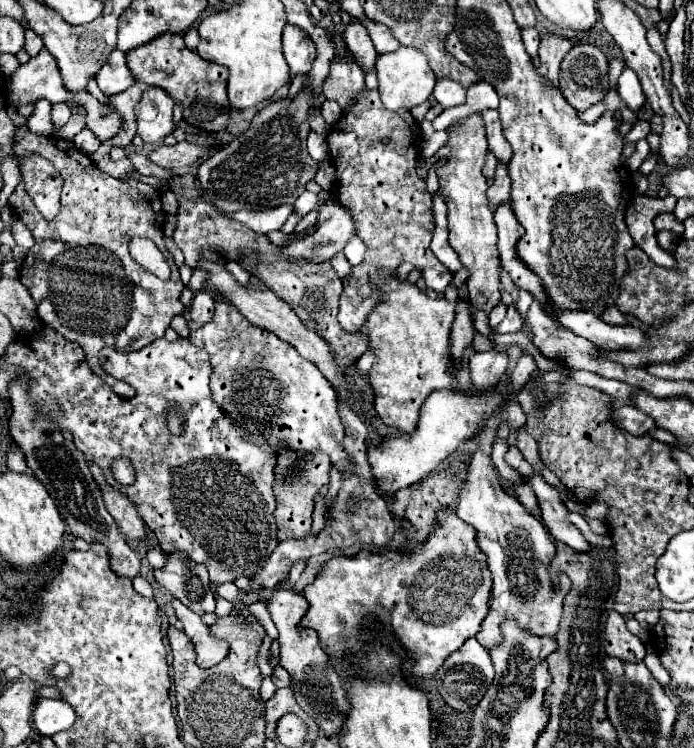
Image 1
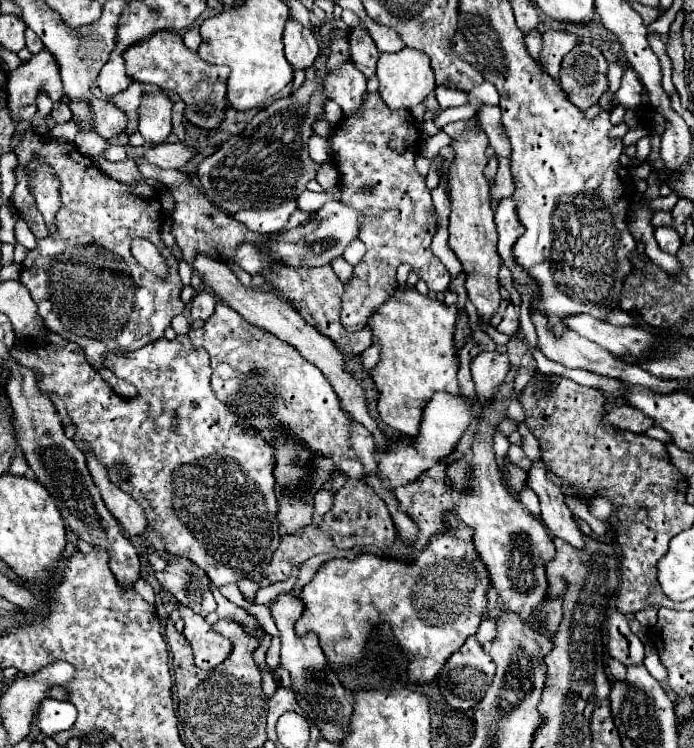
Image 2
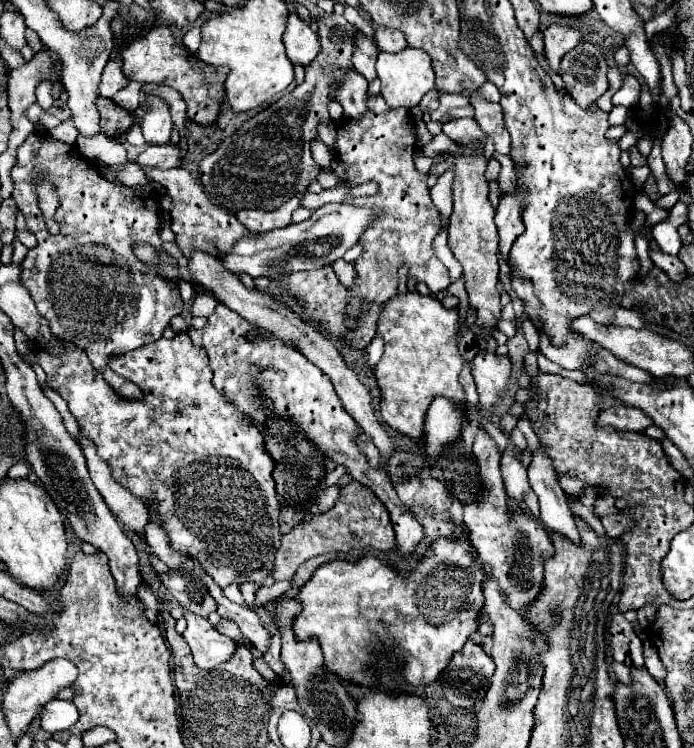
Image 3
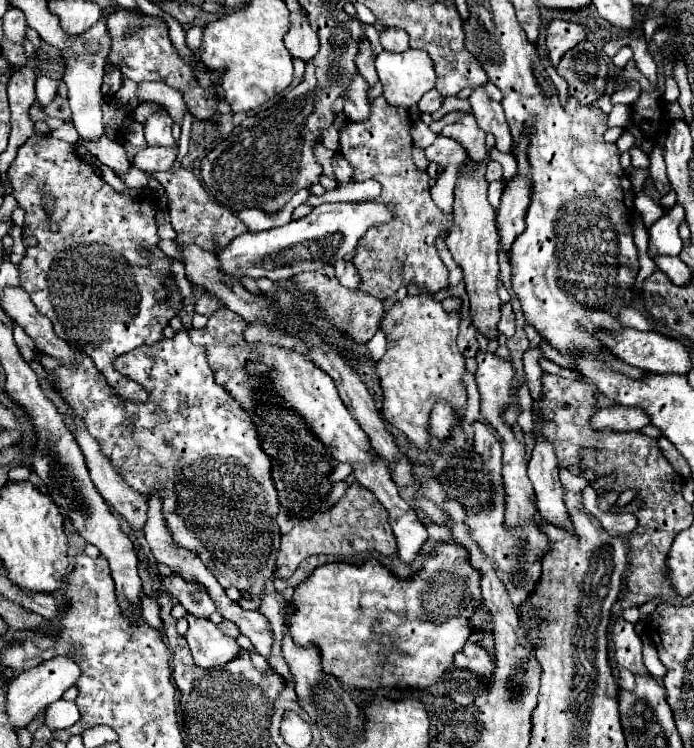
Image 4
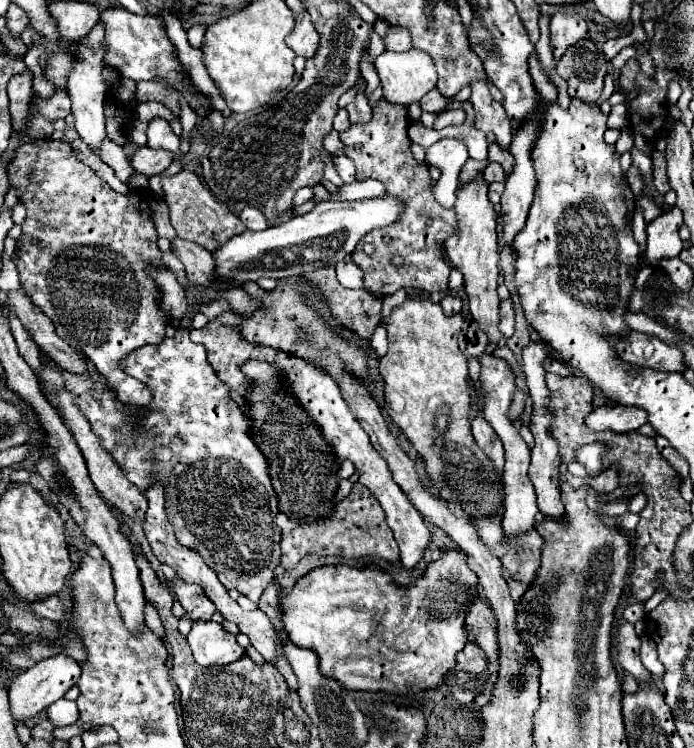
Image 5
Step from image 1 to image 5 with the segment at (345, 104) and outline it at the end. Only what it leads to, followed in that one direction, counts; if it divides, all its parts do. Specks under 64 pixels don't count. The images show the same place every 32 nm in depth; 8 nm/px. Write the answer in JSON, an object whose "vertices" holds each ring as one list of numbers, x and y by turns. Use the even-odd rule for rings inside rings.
{"vertices":[[358,80,356,86,360,88,360,92,358,92,358,96,346,106,346,110,348,110,348,114,350,114,350,124,364,124,364,122,368,122,368,120,372,118,372,108,368,106,368,100,366,100,366,96,364,96,364,84]]}

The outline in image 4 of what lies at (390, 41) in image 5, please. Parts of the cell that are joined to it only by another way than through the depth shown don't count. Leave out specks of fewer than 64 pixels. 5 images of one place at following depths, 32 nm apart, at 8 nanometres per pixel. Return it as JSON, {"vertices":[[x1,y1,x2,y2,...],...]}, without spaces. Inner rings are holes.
{"vertices":[[386,28,386,32,380,34,380,42,382,42,384,50,388,50,388,52,404,52,410,48,408,32,404,32,400,28]]}

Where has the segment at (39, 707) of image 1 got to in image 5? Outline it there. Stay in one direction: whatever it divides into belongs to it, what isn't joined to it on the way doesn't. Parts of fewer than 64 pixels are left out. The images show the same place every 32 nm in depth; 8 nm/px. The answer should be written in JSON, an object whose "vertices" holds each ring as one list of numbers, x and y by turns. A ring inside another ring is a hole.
{"vertices":[[60,698,56,704,52,704,48,708,48,718,52,720,54,726,66,726,66,724,78,720,78,708,74,702]]}

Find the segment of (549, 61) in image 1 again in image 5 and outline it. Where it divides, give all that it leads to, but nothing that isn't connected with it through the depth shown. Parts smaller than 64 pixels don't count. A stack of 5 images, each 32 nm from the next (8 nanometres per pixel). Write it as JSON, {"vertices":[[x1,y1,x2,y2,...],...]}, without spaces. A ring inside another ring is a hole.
{"vertices":[[558,12,550,22,550,34,554,58,558,60,568,46,576,44,580,38,586,38,588,22,578,12]]}

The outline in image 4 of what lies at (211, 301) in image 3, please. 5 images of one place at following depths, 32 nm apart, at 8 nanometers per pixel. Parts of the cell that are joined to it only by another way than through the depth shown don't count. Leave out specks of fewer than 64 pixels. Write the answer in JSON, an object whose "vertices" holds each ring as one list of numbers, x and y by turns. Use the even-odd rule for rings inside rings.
{"vertices":[[202,296,202,298,198,298,196,300,196,312,198,314,204,314,204,316,212,316,212,314,216,314,218,312,218,308,220,308,220,300,218,298,206,298,206,296]]}

